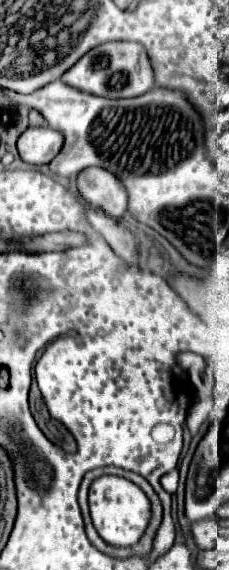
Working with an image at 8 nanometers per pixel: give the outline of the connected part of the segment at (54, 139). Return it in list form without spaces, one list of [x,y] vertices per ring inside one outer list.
[[[45,126],[45,128],[27,128],[19,140],[17,150],[23,162],[41,166],[49,164],[63,148],[63,134]]]

